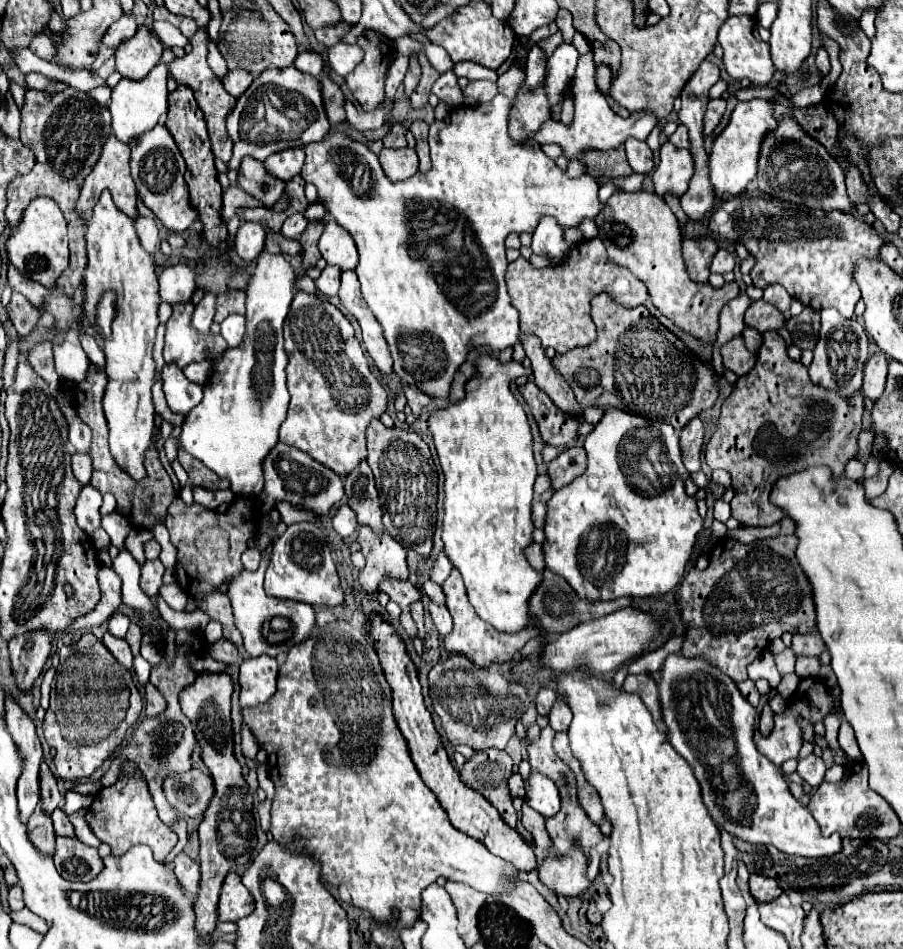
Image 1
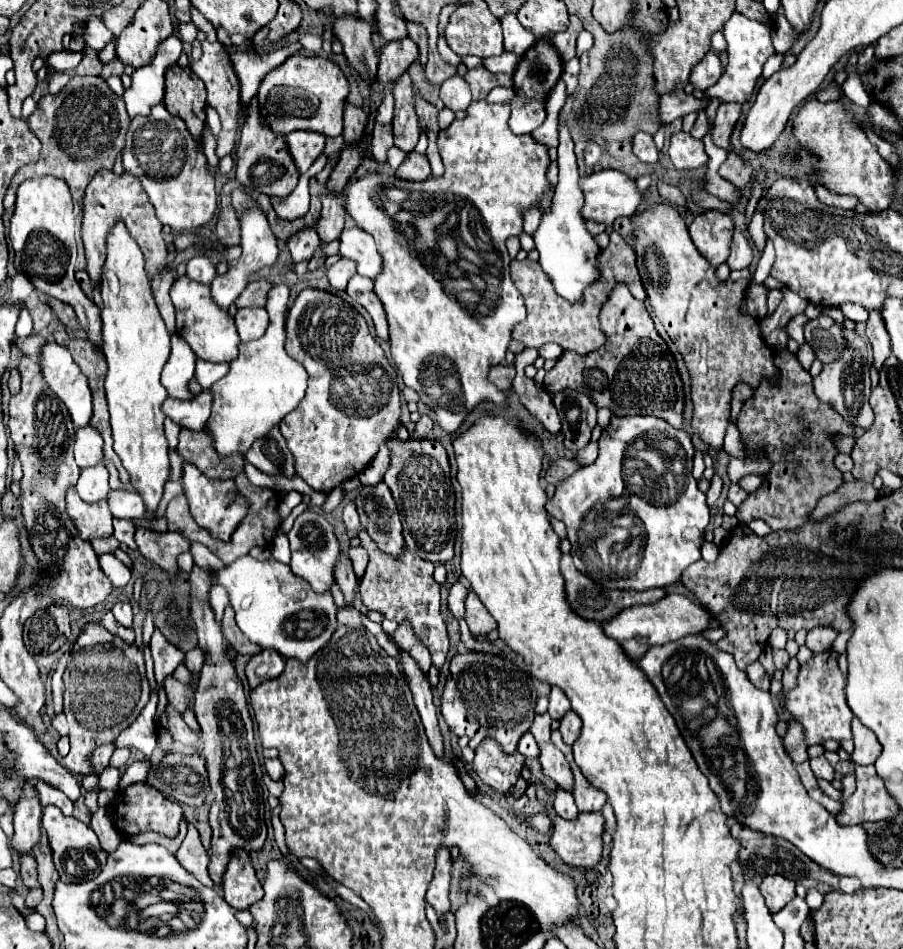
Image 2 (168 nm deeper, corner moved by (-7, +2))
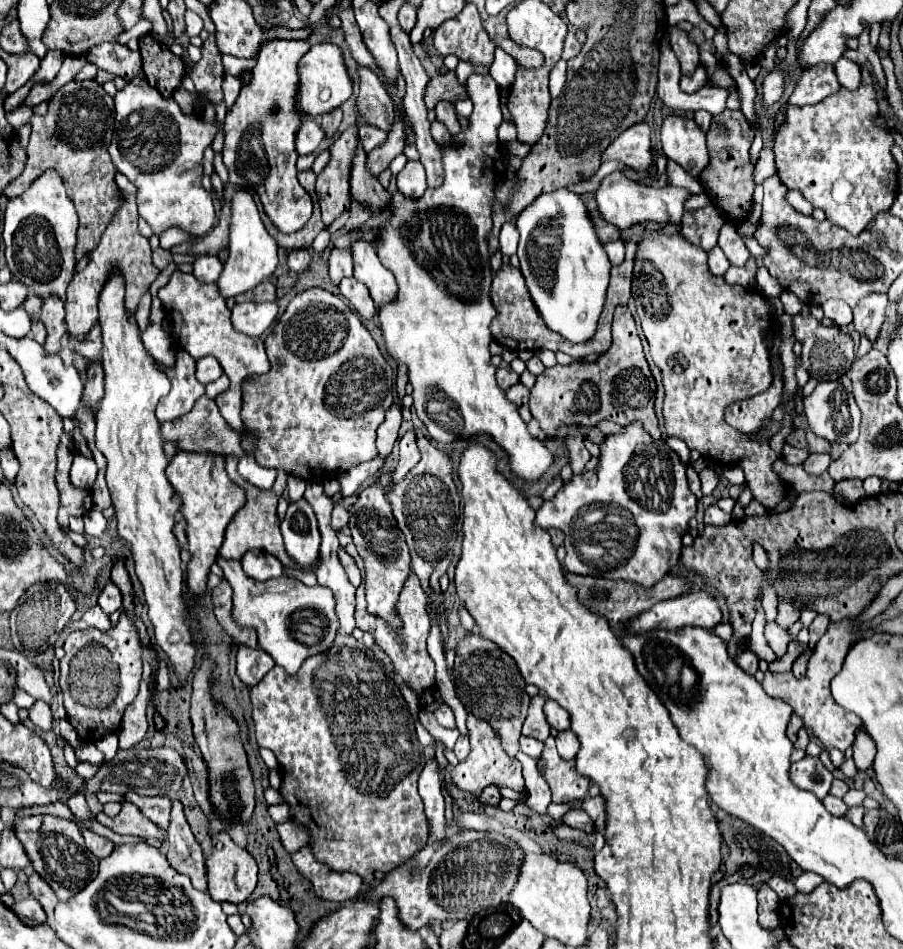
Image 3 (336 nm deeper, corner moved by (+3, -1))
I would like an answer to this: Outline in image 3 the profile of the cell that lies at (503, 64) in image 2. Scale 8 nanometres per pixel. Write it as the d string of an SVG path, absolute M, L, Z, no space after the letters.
M460 62L456 68L456 74L458 74L458 80L464 82L470 74L488 74L488 68L486 66L474 66L468 62Z

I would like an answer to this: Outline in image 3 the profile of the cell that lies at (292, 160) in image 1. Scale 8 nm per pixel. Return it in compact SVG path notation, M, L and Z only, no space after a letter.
M304 120L298 134L296 134L296 152L298 152L298 156L312 154L322 140L324 140L324 132L318 126L318 122L316 120Z

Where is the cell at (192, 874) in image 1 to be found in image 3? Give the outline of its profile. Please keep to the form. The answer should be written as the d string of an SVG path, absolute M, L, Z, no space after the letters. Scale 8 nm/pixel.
M172 800L172 820L170 828L166 830L166 844L168 844L166 858L170 866L180 874L186 874L196 890L206 892L208 888L206 888L204 856L190 832L190 826L182 812L182 804L178 800Z

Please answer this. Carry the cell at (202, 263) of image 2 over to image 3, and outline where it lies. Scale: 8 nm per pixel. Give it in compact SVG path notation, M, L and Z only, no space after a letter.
M200 256L200 258L196 258L196 262L192 266L194 266L192 274L200 282L216 282L224 268L222 262L218 260L218 256Z

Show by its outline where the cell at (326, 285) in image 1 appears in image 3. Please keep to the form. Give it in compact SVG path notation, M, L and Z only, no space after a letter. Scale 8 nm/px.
M334 248L330 252L330 260L328 260L328 266L330 266L330 280L334 286L338 286L338 282L346 276L352 276L352 254L350 250L338 250Z

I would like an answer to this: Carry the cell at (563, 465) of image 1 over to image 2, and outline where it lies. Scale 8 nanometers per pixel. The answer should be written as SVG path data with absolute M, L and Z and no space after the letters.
M590 443L580 455L576 455L576 459L582 463L582 465L590 465L594 459L598 457L598 443Z

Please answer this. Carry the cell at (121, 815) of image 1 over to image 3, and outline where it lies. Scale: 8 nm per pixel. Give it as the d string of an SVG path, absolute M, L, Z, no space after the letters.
M128 792L126 794L126 800L136 804L138 810L150 818L154 824L158 824L158 828L166 830L166 826L170 826L170 808L172 808L172 802L164 796L140 796L136 792Z

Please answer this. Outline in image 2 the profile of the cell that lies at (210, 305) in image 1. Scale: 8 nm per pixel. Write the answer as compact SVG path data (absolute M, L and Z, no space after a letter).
M235 189L232 192L232 204L240 219L240 247L242 247L242 255L238 261L234 261L234 267L230 267L224 275L218 275L212 281L212 297L216 299L216 303L220 303L220 307L228 309L230 303L236 301L236 297L246 289L246 285L250 283L252 275L264 267L272 267L280 255L278 243L274 233L270 231L268 219L264 215L264 211L260 208L258 202L245 191Z

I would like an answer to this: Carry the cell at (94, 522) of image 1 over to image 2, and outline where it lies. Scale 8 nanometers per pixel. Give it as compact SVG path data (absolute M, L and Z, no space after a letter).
M98 463L92 467L86 467L80 471L80 477L76 481L76 491L84 501L98 501L106 499L110 485L108 485L108 469Z

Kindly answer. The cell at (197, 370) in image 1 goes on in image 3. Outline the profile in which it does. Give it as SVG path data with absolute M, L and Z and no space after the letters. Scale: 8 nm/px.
M206 356L206 358L196 362L196 378L198 378L198 382L208 384L208 382L220 378L220 376L222 376L222 366L218 364L216 358Z

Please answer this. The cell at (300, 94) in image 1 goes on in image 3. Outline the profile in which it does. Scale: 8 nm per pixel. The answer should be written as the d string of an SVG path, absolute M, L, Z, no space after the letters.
M316 44L312 46L298 64L298 96L296 96L296 110L306 118L316 118L326 114L328 110L340 108L352 94L352 82L346 74L342 52L334 44Z

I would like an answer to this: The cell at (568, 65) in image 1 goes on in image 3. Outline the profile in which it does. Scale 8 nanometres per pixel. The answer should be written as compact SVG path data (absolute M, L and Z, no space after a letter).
M568 188L542 194L522 210L516 226L520 232L520 270L546 326L572 342L592 338L606 298L612 264L602 242L594 234L594 226L580 196Z

